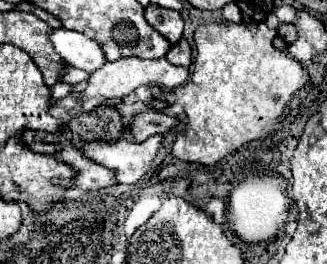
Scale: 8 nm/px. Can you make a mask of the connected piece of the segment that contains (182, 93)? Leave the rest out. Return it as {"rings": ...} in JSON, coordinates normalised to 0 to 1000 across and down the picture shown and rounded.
{"rings":[[[630,83],[599,106],[593,159],[606,205],[581,318],[508,348],[477,326],[465,333],[465,371],[520,394],[544,386],[575,439],[575,470],[544,508],[526,561],[544,606],[648,629],[716,561],[844,492],[881,379],[942,311],[942,280],[917,235],[832,174],[838,144],[844,114],[820,106],[807,83],[777,98]]]}

